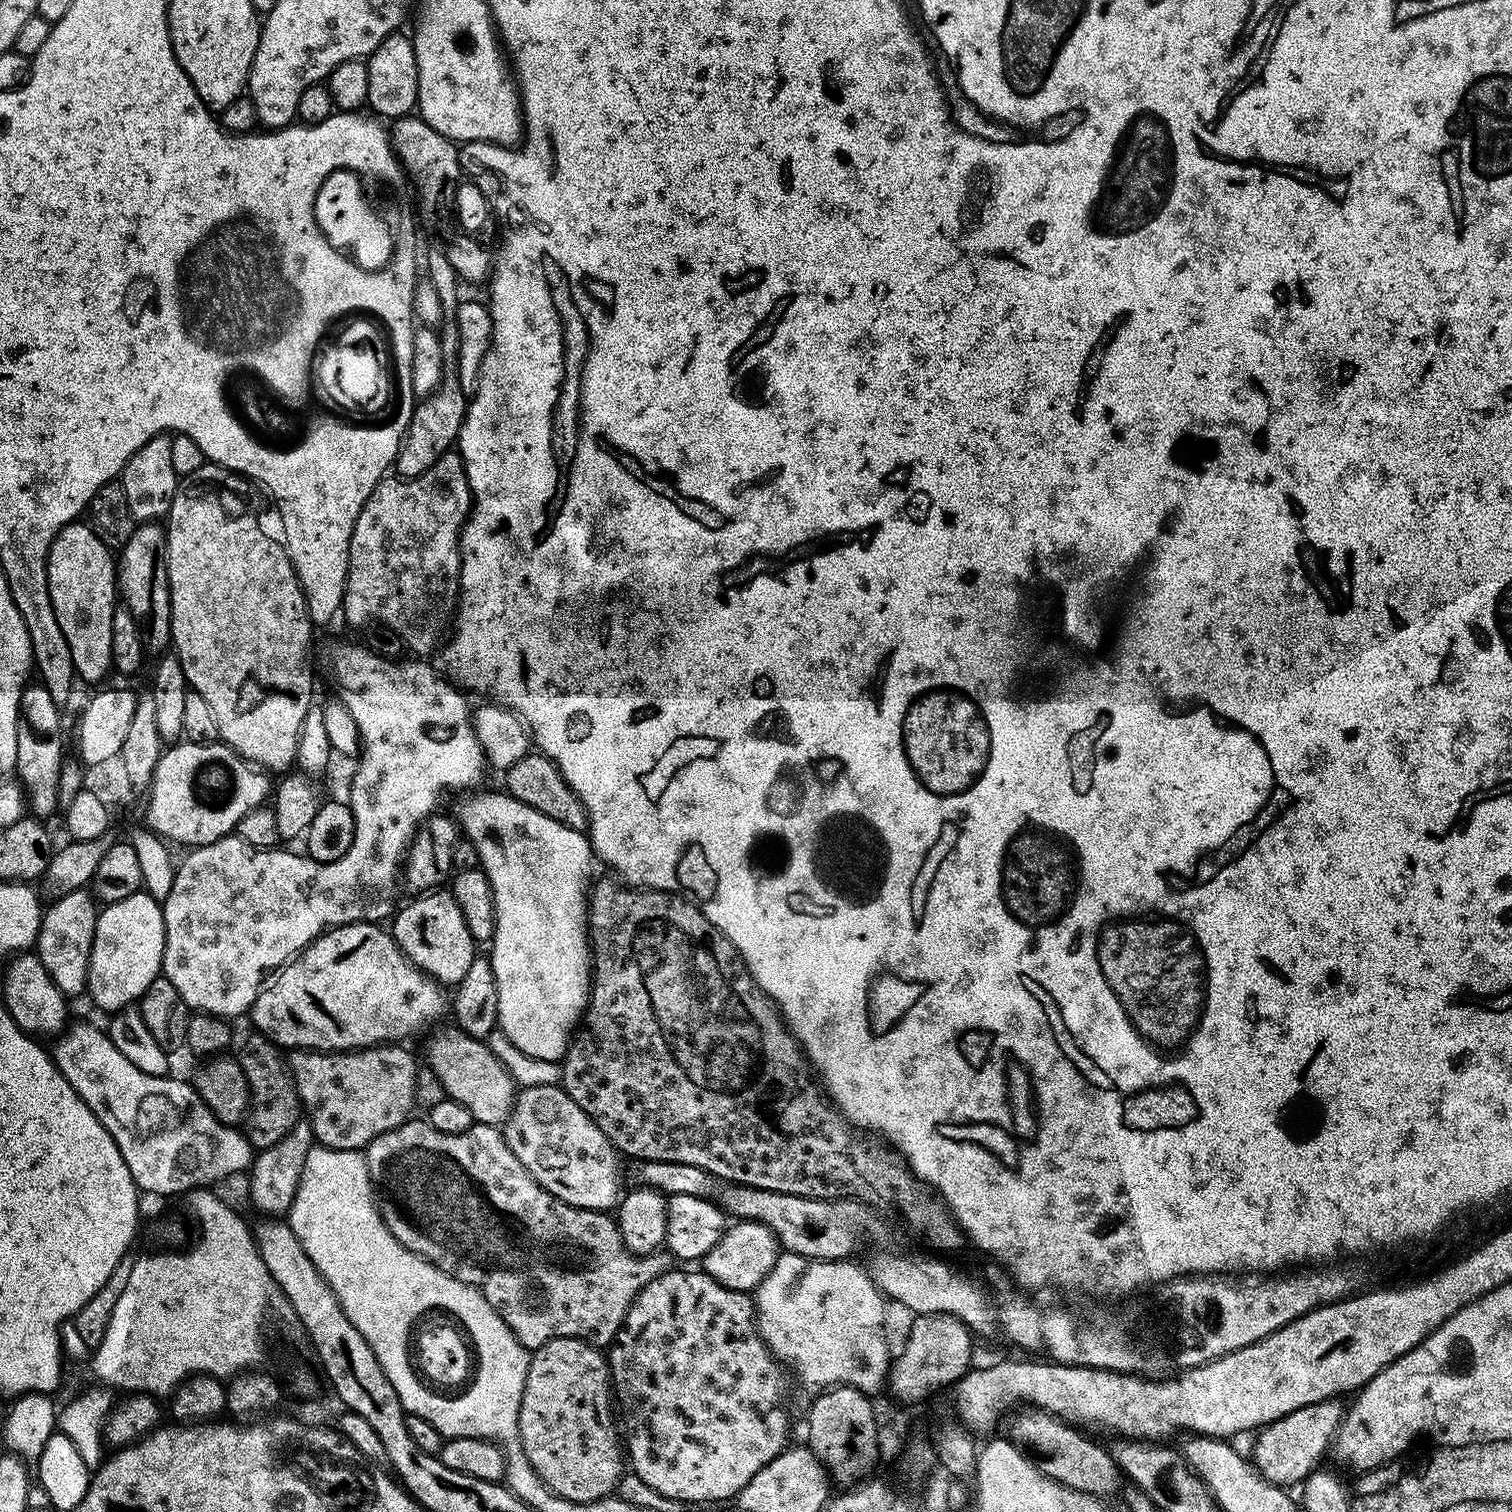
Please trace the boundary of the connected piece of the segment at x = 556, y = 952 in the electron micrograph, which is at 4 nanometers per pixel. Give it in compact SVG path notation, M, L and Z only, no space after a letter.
M472 790L464 796L456 805L450 809L459 831L466 835L467 843L471 844L476 852L476 859L482 869L484 877L488 880L488 886L492 891L492 902L496 911L496 929L492 932L490 947L490 961L492 963L494 982L497 984L497 1018L498 1028L504 1032L506 1038L526 1055L534 1059L563 1061L564 1053L567 1052L569 1043L574 1035L574 1029L581 1023L584 1009L588 1007L588 993L590 991L590 977L592 974L592 961L590 959L590 941L588 939L588 926L586 923L586 884L584 888L584 876L592 872L594 865L594 853L592 841L579 828L562 826L562 822L554 822L546 818L538 810L518 802L514 797L509 796L507 791L480 792Z

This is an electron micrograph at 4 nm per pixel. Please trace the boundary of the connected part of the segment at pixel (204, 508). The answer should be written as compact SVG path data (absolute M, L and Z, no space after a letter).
M188 484L177 487L172 505L166 517L166 535L168 538L168 545L166 546L166 570L168 571L168 589L170 590L170 602L172 603L172 638L170 641L171 647L174 649L174 654L180 659L182 666L182 674L188 680L188 687L191 691L197 692L202 696L203 701L210 706L210 711L214 716L214 724L217 726L218 737L223 743L228 744L238 753L243 760L250 760L253 764L267 770L269 773L275 772L283 773L285 770L293 767L296 758L296 743L298 742L298 730L302 726L302 718L306 718L306 710L313 707L314 700L312 700L312 672L308 669L308 647L312 644L312 631L314 625L312 619L308 617L308 601L304 599L304 591L300 589L300 580L296 576L294 566L288 557L288 549L284 547L279 539L271 540L266 533L260 529L260 524L252 516L243 516L240 513L240 500L232 492L220 493L216 488L207 488L204 484Z

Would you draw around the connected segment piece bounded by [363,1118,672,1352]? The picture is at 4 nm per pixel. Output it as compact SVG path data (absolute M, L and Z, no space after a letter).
M409 1118L394 1130L386 1130L386 1134L378 1134L378 1138L371 1140L368 1147L363 1149L366 1170L376 1198L376 1209L380 1211L382 1222L390 1230L390 1234L394 1234L394 1238L398 1238L399 1244L404 1248L430 1261L432 1265L450 1274L456 1281L474 1285L479 1289L486 1302L493 1306L496 1314L509 1318L512 1333L529 1352L536 1351L546 1342L560 1337L578 1337L599 1348L611 1345L634 1298L654 1278L671 1269L671 1255L657 1250L649 1256L636 1256L622 1242L620 1228L607 1211L595 1212L589 1208L575 1208L554 1198L554 1194L538 1186L538 1182L530 1178L526 1166L522 1166L522 1162L514 1158L514 1150L506 1146L503 1131L499 1127L473 1122L462 1134L442 1134L442 1130L434 1130L434 1126L430 1126L427 1119L416 1119Z

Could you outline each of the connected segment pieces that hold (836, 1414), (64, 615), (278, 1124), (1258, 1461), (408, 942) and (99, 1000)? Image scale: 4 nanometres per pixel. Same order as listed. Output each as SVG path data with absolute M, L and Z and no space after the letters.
M831 1387L821 1391L820 1396L812 1404L808 1412L808 1440L807 1447L811 1448L817 1460L824 1466L831 1483L844 1484L842 1486L855 1486L869 1475L872 1463L878 1460L876 1450L876 1408L872 1400L856 1388Z
M84 522L65 524L48 550L46 578L54 618L58 618L66 646L70 646L77 677L88 684L99 685L99 680L112 668L110 630L118 600L116 565L113 549L106 547Z
M251 1035L245 1038L240 1054L238 1053L238 1061L244 1068L251 1092L251 1103L242 1124L242 1131L251 1142L253 1149L261 1150L274 1146L291 1131L296 1123L302 1120L302 1105L296 1093L296 1087L293 1086L289 1073L286 1071L282 1056L280 1060L281 1049L266 1036Z
M1330 1399L1322 1403L1300 1407L1290 1415L1265 1425L1259 1431L1259 1438L1254 1448L1253 1463L1261 1476L1283 1488L1299 1485L1317 1469L1318 1460L1327 1452L1343 1425L1346 1410L1341 1401Z
M428 890L417 896L420 896L417 900L410 901L401 912L399 909L395 913L390 924L391 934L404 957L414 967L422 969L441 986L456 986L466 974L472 960L478 956L477 941L472 939L451 891Z
M146 892L101 907L96 918L86 992L106 1014L135 1005L164 967L164 910L161 901Z

